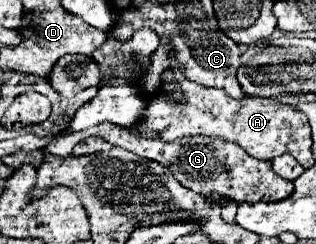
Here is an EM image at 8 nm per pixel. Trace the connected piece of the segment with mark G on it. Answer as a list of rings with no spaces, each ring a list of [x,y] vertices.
[[[96,125],[96,127],[84,129],[84,131],[74,131],[74,133],[56,137],[48,145],[48,151],[54,155],[60,155],[60,157],[66,157],[66,155],[70,155],[70,151],[76,143],[80,143],[82,139],[86,139],[90,135],[102,135],[112,145],[124,147],[140,157],[158,161],[160,165],[166,165],[184,187],[188,187],[196,193],[202,193],[202,195],[216,191],[228,201],[256,203],[256,201],[280,201],[280,199],[286,199],[294,191],[294,183],[276,175],[268,161],[258,161],[258,159],[246,155],[238,145],[226,145],[222,139],[210,139],[210,137],[202,137],[202,135],[184,137],[184,139],[166,143],[158,137],[156,139],[138,139],[130,127],[122,129],[116,125]]]

